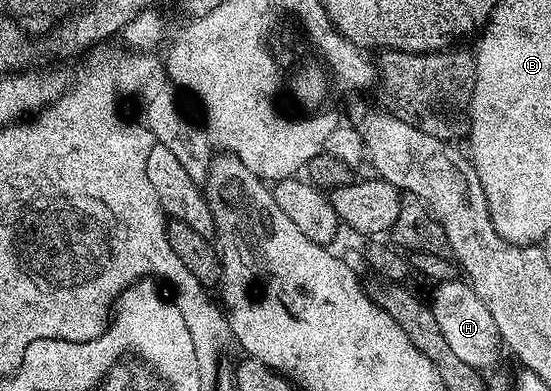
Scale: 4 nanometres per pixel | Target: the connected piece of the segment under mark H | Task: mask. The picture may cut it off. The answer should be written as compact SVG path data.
M464 279L441 281L435 289L436 294L430 297L430 308L434 319L438 319L446 347L458 355L462 363L470 363L470 367L481 371L491 370L497 364L496 356L502 353L502 342L498 327L494 327L494 319L490 311L486 311L482 299L474 295L471 285Z

